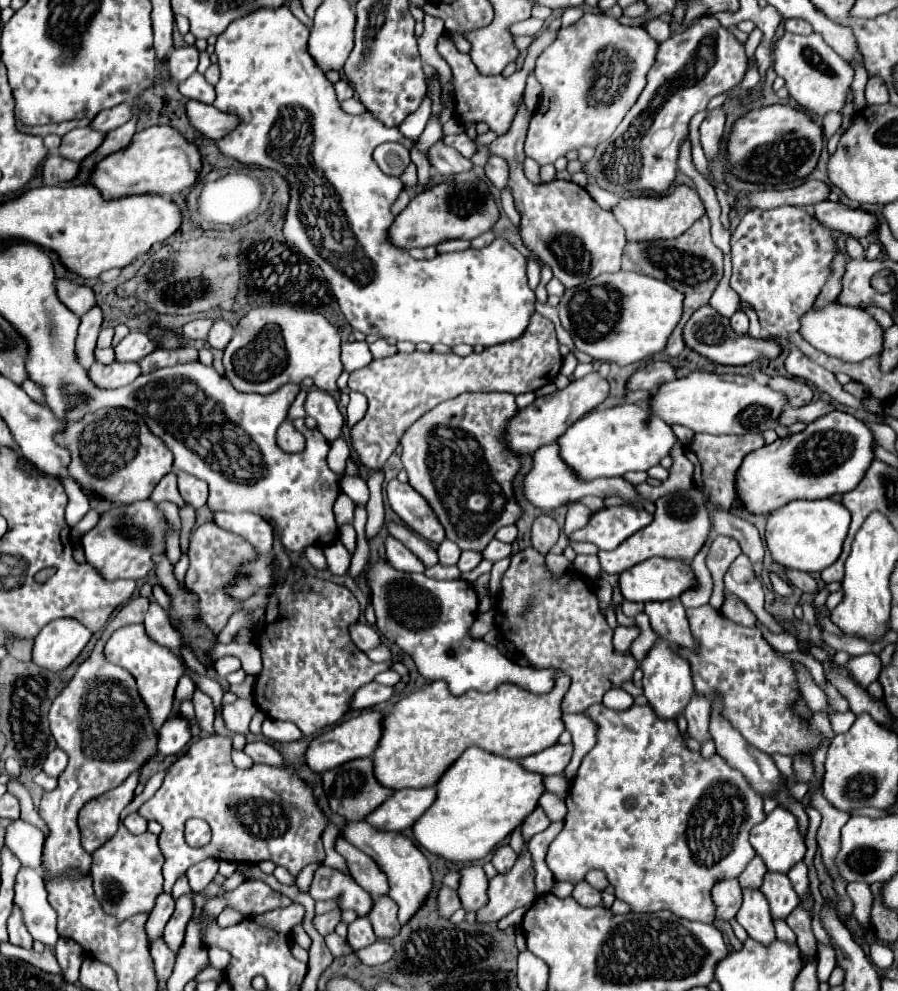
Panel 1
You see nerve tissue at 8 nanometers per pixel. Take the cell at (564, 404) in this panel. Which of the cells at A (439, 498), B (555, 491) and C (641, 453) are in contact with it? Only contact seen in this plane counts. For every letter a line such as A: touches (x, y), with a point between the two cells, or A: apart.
A: touches (503, 438)
B: touches (544, 445)
C: touches (576, 421)

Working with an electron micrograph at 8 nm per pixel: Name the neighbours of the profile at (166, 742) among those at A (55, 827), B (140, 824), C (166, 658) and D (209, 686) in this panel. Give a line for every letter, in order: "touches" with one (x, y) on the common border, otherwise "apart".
A: touches (157, 742)
B: apart
C: touches (162, 724)
D: apart

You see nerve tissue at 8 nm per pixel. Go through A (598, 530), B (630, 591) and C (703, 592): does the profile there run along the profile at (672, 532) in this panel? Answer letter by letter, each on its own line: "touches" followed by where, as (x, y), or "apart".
A: touches (628, 537)
B: touches (653, 557)
C: touches (702, 546)

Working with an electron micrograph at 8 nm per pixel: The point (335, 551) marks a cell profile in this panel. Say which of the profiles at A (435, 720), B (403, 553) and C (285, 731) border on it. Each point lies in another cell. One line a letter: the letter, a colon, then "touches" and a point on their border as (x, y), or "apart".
A: apart
B: apart
C: apart

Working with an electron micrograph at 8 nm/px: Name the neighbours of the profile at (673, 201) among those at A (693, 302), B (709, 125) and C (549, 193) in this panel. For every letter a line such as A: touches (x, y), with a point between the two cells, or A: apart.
A: touches (667, 238)
B: apart
C: touches (620, 225)

